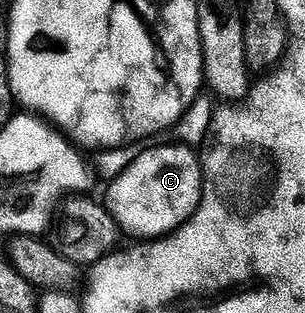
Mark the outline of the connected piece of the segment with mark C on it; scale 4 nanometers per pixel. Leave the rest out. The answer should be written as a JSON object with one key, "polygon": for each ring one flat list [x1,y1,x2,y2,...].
{"polygon":[[188,144,157,145,141,151,121,174,112,178,107,208,126,234,160,239,181,228,197,213,203,192,200,156]]}

